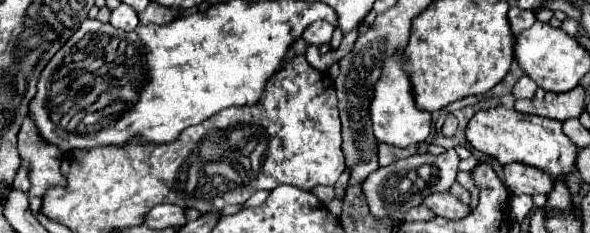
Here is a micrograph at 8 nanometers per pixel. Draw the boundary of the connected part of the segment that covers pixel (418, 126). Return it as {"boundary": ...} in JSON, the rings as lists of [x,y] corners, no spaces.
{"boundary":[[[398,53],[396,57],[390,57],[390,61],[384,63],[382,79],[376,85],[376,93],[374,93],[374,99],[370,105],[370,117],[372,117],[374,135],[380,143],[404,149],[404,147],[426,141],[426,137],[430,135],[432,117],[428,111],[416,109],[412,87],[410,87],[410,81],[408,81],[402,65],[404,65],[404,53]]]}

